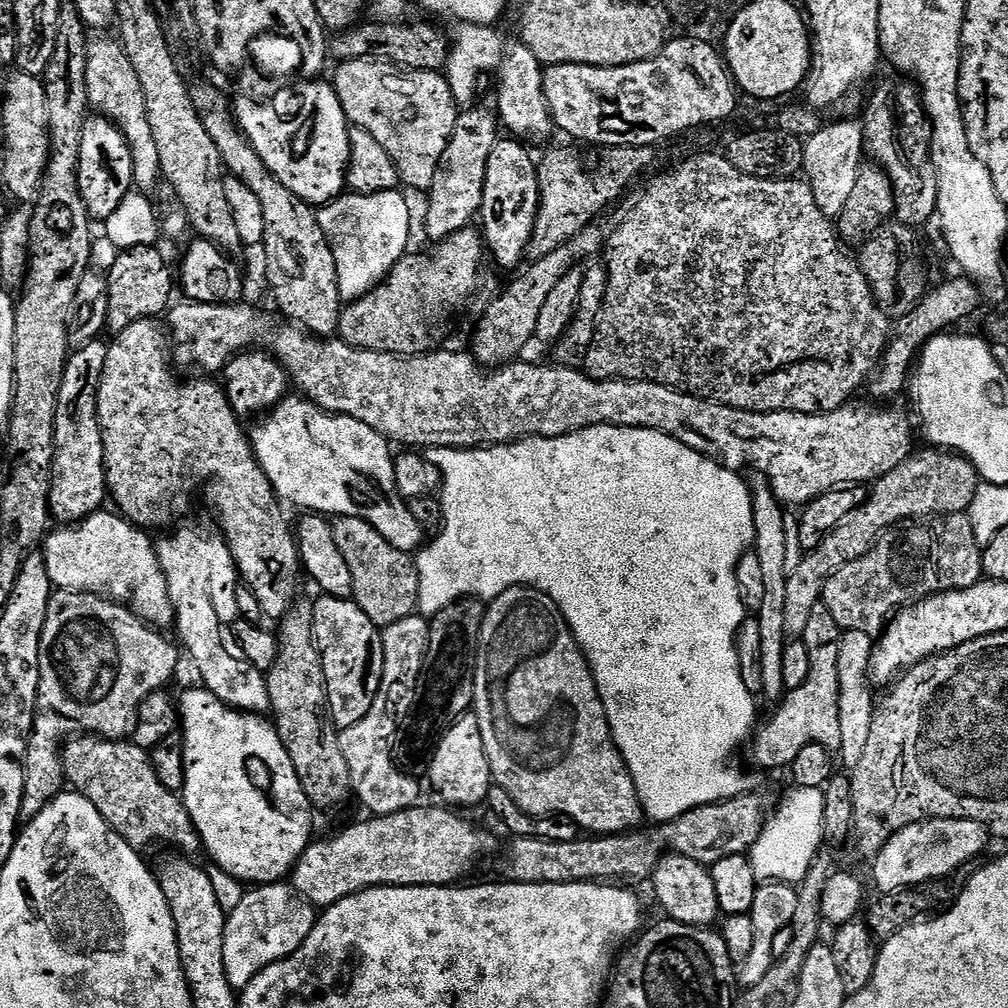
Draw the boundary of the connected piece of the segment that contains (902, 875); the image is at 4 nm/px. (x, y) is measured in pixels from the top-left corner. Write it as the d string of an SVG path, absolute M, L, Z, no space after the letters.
M926 820L922 824L912 824L886 842L882 851L874 857L876 864L872 868L872 880L880 887L881 893L899 892L901 888L915 888L929 882L940 882L951 874L955 868L968 864L990 841L990 833L984 825L973 820Z

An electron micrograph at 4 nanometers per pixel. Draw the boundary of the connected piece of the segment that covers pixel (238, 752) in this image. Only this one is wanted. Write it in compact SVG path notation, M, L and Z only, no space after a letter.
M203 686L192 688L181 699L178 704L182 717L182 736L184 732L184 748L182 747L182 759L184 761L184 787L182 789L182 799L184 801L184 809L190 814L192 819L192 827L195 835L204 843L206 851L212 855L212 860L220 868L225 868L232 876L237 876L240 880L253 880L251 883L256 886L263 886L273 882L280 882L285 879L295 868L300 855L307 850L308 845L314 839L312 833L312 815L314 809L312 803L306 798L306 790L302 790L302 782L298 778L298 774L294 768L294 762L290 758L290 754L286 750L284 741L281 740L279 732L271 723L268 724L264 718L256 717L252 714L245 714L235 708L229 708Z

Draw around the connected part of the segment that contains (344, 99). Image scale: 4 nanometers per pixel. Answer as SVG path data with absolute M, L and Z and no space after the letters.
M375 58L346 60L339 67L334 87L349 121L378 138L405 185L427 193L458 123L458 105L445 77L436 70L405 70Z

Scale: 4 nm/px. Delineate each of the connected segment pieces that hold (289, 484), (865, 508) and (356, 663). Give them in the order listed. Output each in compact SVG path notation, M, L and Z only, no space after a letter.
M296 394L289 395L287 398L280 401L267 413L268 416L264 420L264 424L260 424L256 429L251 429L250 443L253 453L256 457L256 463L259 464L261 470L266 474L266 478L272 484L272 491L276 493L281 501L287 502L289 500L292 504L297 504L298 507L304 508L300 510L307 510L312 514L323 514L325 517L333 518L332 516L352 516L356 512L356 503L359 502L360 496L384 496L388 491L393 491L394 488L394 456L392 460L392 452L389 441L385 437L380 436L370 426L366 426L366 422L358 422L349 416L338 416L312 403L307 398L295 396Z
M947 450L927 451L922 453L921 456L919 454L909 456L908 459L900 463L900 467L890 470L885 476L879 477L874 484L876 489L870 492L866 502L861 504L859 508L855 508L836 529L829 532L813 552L809 552L803 557L805 560L800 560L797 564L795 561L794 567L788 573L788 581L786 582L786 626L784 631L789 637L803 637L806 622L809 620L811 612L814 611L814 606L818 606L822 602L824 581L834 575L848 561L857 560L862 554L869 552L872 545L876 543L878 533L881 530L887 530L901 522L911 521L913 518L927 518L949 512L964 512L967 509L968 504L974 498L978 483L976 471L972 469L970 461Z
M321 595L316 608L311 609L312 635L320 650L326 688L328 710L333 724L343 730L362 722L374 706L374 698L382 691L379 683L368 684L372 672L372 655L378 652L378 625L355 599Z

